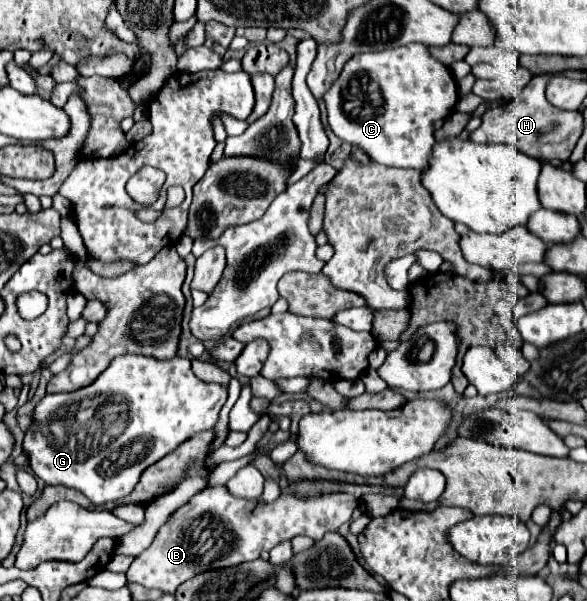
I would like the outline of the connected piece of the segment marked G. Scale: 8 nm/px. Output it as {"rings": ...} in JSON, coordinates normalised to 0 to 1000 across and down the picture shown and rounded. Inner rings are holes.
{"rings":[[[230,589],[199,592],[158,639],[118,656],[80,656],[70,662],[56,679],[56,705],[43,719],[39,749],[49,759],[60,792],[77,805],[128,812],[158,839],[196,835],[230,812],[250,775],[284,759],[332,719],[359,715],[383,666],[387,646],[339,632],[325,616],[325,599],[319,596],[298,592],[291,599],[264,599]]]}

